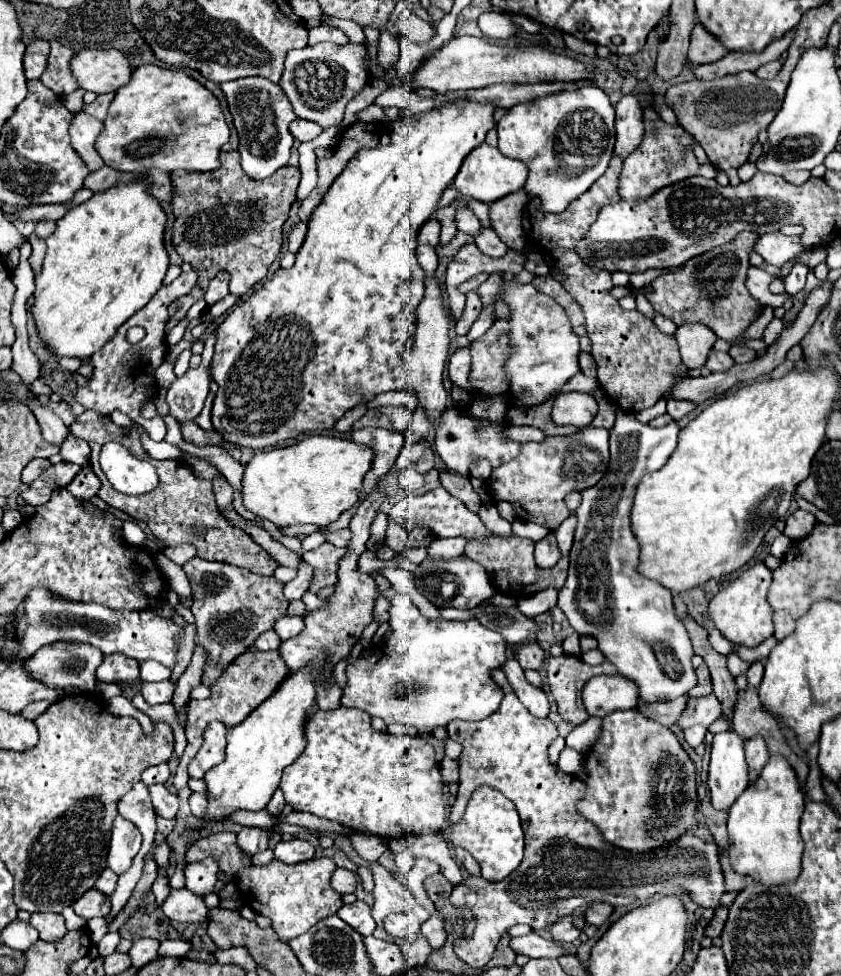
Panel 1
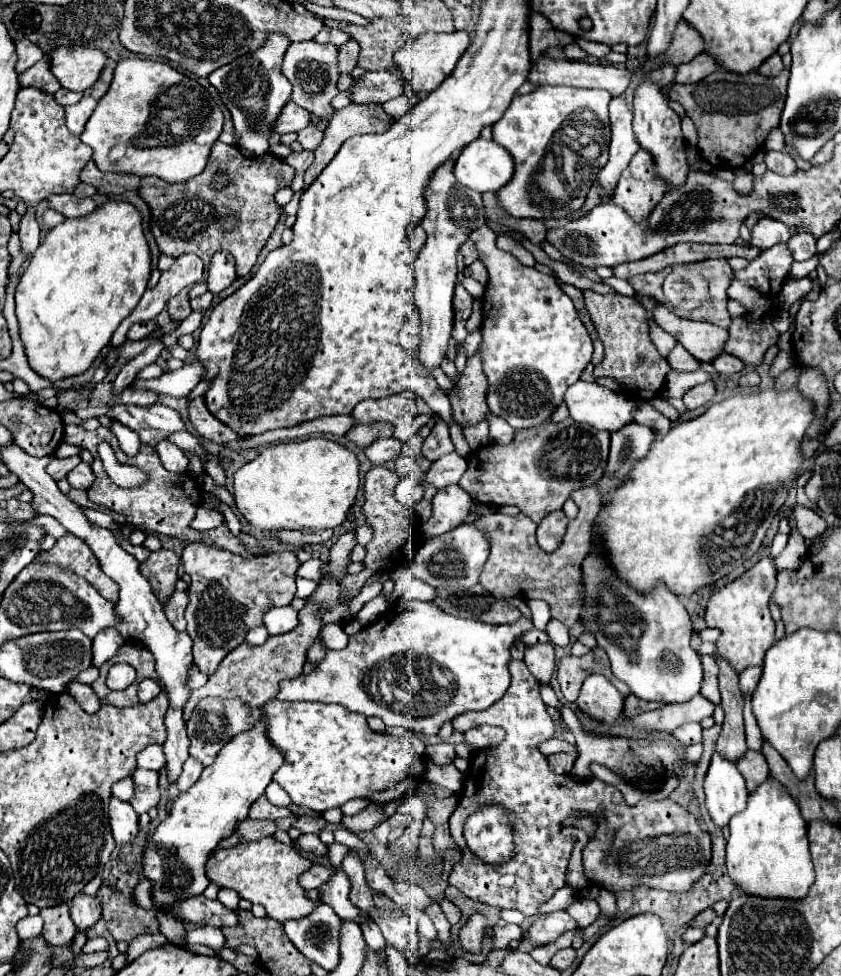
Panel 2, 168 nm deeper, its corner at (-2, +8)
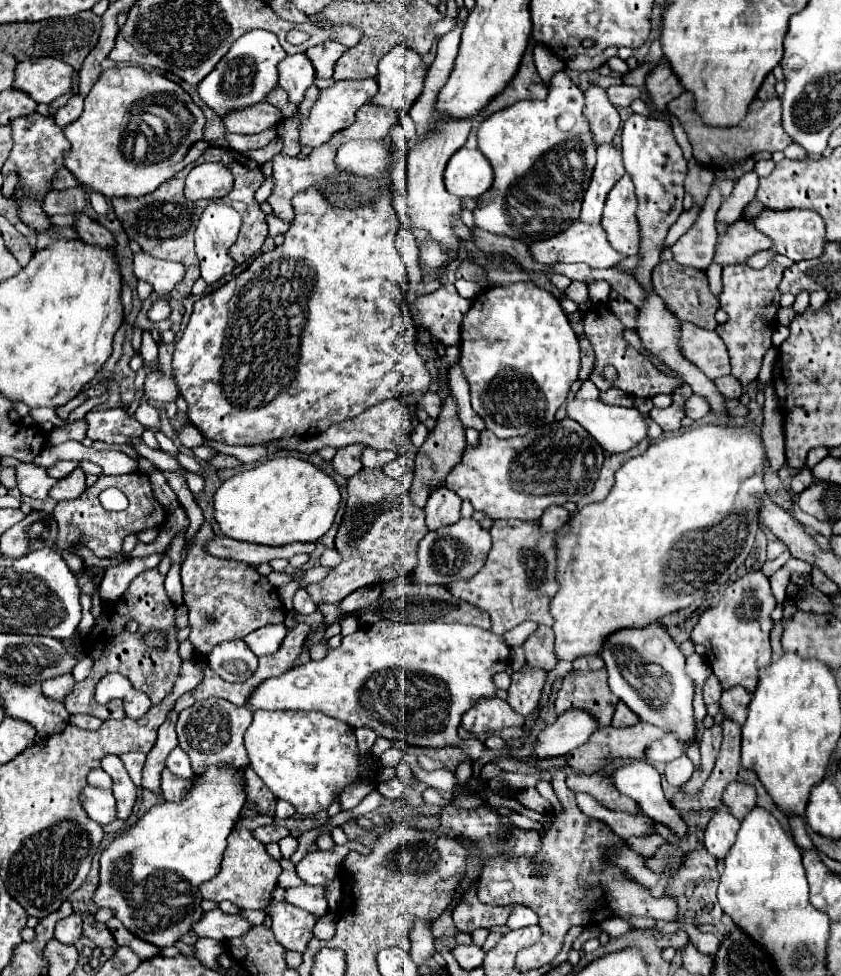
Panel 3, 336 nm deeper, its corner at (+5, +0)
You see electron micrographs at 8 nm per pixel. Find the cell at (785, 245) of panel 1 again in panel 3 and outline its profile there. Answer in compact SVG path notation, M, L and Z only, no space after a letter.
M740 219L728 225L724 235L718 239L714 263L722 267L746 263L748 257L752 257L758 251L766 251L770 247L772 247L770 237L760 233L752 223Z

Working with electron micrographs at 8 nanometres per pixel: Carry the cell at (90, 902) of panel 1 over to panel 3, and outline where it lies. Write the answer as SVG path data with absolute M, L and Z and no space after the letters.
M72 913L64 919L60 919L56 923L56 929L54 929L54 937L64 943L64 945L74 945L82 935L82 917L78 913Z

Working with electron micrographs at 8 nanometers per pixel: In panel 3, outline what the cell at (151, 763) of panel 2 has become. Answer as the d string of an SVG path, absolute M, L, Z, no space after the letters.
M132 751L132 753L122 753L120 759L122 759L122 763L124 763L124 767L126 767L128 775L130 775L130 779L132 779L136 785L140 785L142 767L144 767L146 755L140 753L140 751Z

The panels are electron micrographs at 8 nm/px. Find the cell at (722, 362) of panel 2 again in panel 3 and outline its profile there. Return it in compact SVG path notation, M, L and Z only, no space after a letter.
M732 375L718 377L714 383L716 383L718 391L720 391L724 397L728 397L728 399L740 399L740 395L742 395L742 385L740 385L740 381L738 381L736 377L732 377Z

